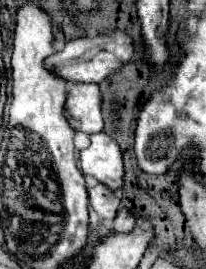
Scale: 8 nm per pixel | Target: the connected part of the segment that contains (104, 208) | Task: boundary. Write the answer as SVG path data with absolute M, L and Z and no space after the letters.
M97 183L89 189L89 205L97 211L101 219L113 219L119 209L119 197L115 191L105 187L103 183Z

